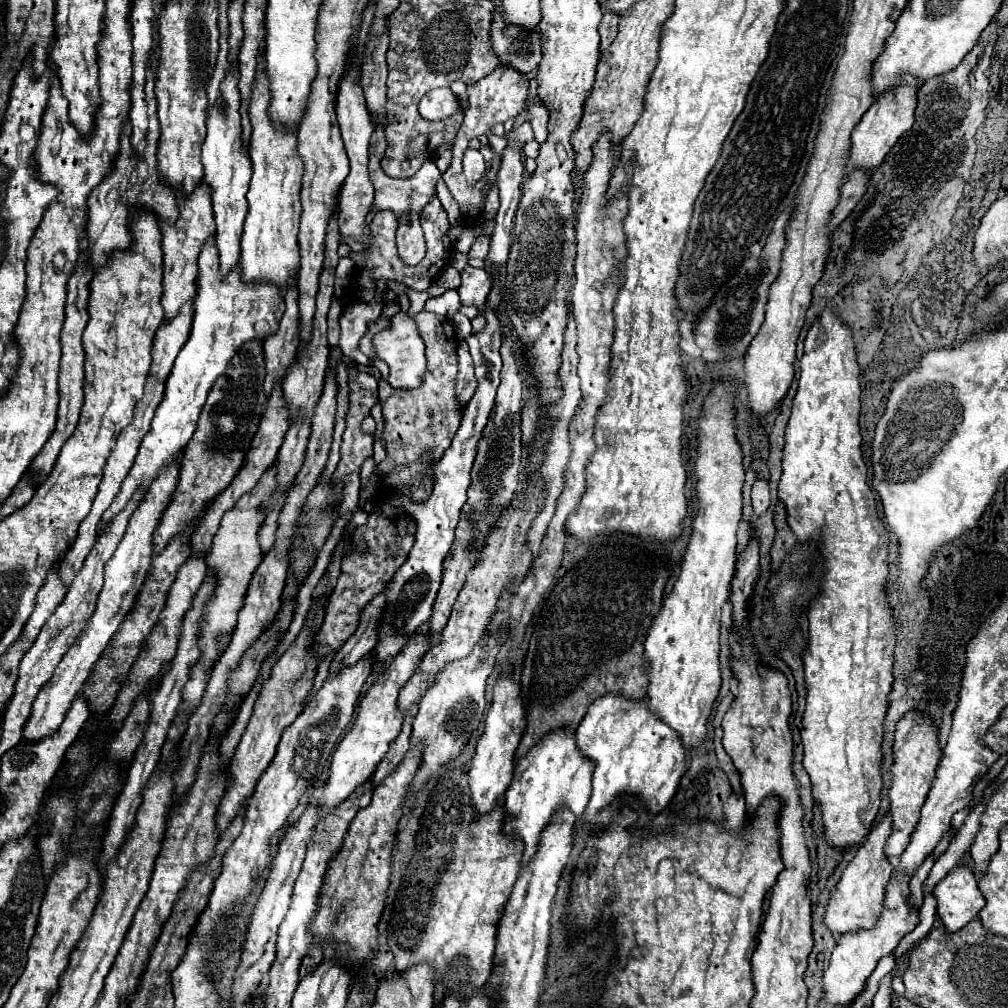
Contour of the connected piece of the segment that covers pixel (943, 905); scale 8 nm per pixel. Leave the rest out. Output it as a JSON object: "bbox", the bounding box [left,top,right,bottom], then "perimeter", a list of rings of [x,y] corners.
{"bbox":[933,865,985,933],"perimeter":[[[959,865],[935,885],[933,893],[937,897],[937,915],[949,933],[963,929],[969,921],[977,919],[985,905],[975,873]]]}

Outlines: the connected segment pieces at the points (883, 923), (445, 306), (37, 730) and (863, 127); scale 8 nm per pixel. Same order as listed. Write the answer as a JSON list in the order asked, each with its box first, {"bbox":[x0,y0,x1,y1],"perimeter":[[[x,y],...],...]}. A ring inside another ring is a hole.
[{"bbox":[823,875,919,1007],"perimeter":[[[895,875],[889,879],[885,887],[885,905],[889,909],[881,915],[875,929],[865,929],[865,931],[861,929],[861,931],[839,937],[837,947],[831,955],[831,965],[823,975],[823,991],[825,991],[825,999],[829,1005],[837,1007],[837,1005],[851,1003],[859,995],[859,991],[865,987],[867,977],[875,971],[877,961],[889,955],[899,945],[899,941],[917,927],[919,907],[913,907],[911,903],[911,889],[909,889],[907,875]]]},{"bbox":[424,290,461,315],"perimeter":[[[448,290],[439,297],[425,303],[424,310],[439,315],[455,315],[461,305],[457,290]]]},{"bbox":[23,463,179,743],"perimeter":[[[173,463],[171,467],[167,467],[167,471],[161,471],[155,477],[155,481],[151,483],[143,501],[133,511],[127,531],[125,531],[117,551],[105,563],[105,585],[99,593],[95,613],[87,621],[85,629],[79,633],[75,643],[69,647],[69,651],[63,655],[53,677],[41,687],[39,695],[35,697],[31,715],[23,727],[23,741],[35,743],[57,731],[57,727],[63,723],[67,709],[71,707],[75,695],[83,689],[83,683],[87,681],[93,665],[99,661],[101,653],[107,649],[109,641],[117,633],[125,615],[131,611],[131,607],[149,575],[149,567],[151,567],[151,559],[153,559],[153,533],[155,533],[155,527],[159,527],[159,519],[161,519],[167,503],[171,501],[171,495],[177,487],[177,479],[179,479],[179,463]]]},{"bbox":[849,75,917,173],"perimeter":[[[903,75],[903,83],[899,87],[887,89],[885,93],[879,93],[873,101],[873,105],[865,111],[859,125],[853,129],[851,135],[851,157],[849,157],[849,173],[853,169],[875,169],[879,163],[883,163],[885,155],[891,151],[891,147],[897,143],[897,139],[911,129],[913,125],[913,113],[917,105],[917,79],[913,75]]]}]

